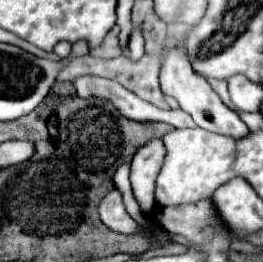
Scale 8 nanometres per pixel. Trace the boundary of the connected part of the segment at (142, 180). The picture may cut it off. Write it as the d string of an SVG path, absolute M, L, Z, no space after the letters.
M160 139L150 141L146 147L140 147L140 151L134 155L130 163L130 181L132 181L132 191L134 197L140 205L142 211L150 213L152 209L158 207L156 203L156 177L162 167L162 155L164 147Z

